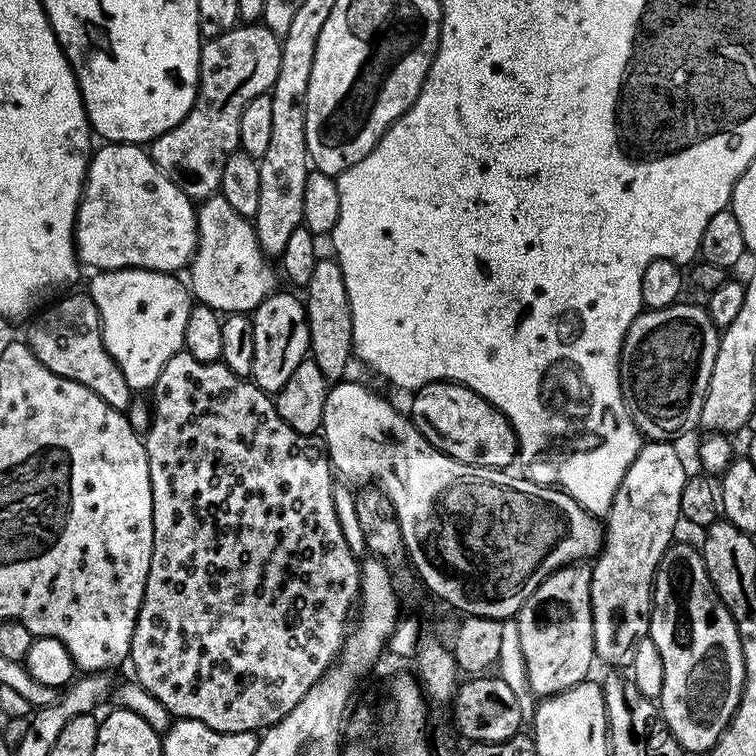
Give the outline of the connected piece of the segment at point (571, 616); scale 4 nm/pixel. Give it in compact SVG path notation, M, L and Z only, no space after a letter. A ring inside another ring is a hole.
M587 563L568 564L550 573L516 613L514 619L524 659L524 676L533 697L558 696L589 679L591 672L588 671L596 660L591 581L592 570Z

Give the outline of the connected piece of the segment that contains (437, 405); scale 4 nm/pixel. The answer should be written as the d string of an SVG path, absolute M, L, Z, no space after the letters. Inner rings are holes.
M435 380L432 384L415 389L413 396L416 397L412 400L410 411L412 425L442 454L463 464L501 470L507 469L512 459L517 459L518 445L512 424L489 400L465 384Z

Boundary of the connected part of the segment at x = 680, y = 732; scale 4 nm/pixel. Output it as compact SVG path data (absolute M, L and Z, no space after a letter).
M674 542L662 554L652 589L648 635L662 654L660 713L685 753L707 754L738 710L744 689L742 642L708 577L699 547Z

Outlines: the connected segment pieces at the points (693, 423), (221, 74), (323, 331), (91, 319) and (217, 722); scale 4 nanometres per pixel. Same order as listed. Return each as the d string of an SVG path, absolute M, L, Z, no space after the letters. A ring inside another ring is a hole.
M684 303L641 311L634 318L620 351L620 389L624 405L628 407L636 429L652 442L675 441L675 436L699 425L706 390L710 386L710 373L714 371L714 358L718 354L721 329L714 326L707 307Z
M263 22L255 24L241 23L226 34L218 34L205 39L200 45L200 86L196 94L194 106L190 106L190 114L182 118L174 130L166 130L153 140L150 145L152 161L181 188L186 195L203 198L217 195L222 182L222 169L226 166L226 158L234 154L240 147L240 127L242 126L242 110L250 106L254 98L265 95L271 89L274 78L278 78L280 65L281 37L275 36Z
M334 258L317 259L314 274L310 274L310 282L306 289L306 311L310 359L318 362L318 370L322 370L329 382L343 381L348 363L354 360L352 311L350 298L346 294L346 278L342 278L340 264Z
M69 293L45 307L30 323L26 343L31 352L48 370L70 378L98 394L104 402L120 411L127 411L132 389L116 360L106 350L101 318L91 295Z
M181 350L177 352L174 358L170 358L170 362L166 362L162 374L158 374L155 384L150 389L150 395L152 395L152 425L149 426L148 436L146 432L143 441L150 462L154 542L150 554L150 574L146 578L146 590L142 598L142 606L138 610L138 618L134 626L134 638L132 639L130 665L132 664L133 670L136 671L134 679L143 688L150 690L150 694L154 694L154 698L158 698L158 702L162 702L162 706L166 706L166 710L172 713L173 717L197 719L198 722L204 722L206 726L210 726L216 731L259 733L261 730L270 727L271 724L276 724L282 718L286 718L286 714L290 714L290 710L294 710L294 706L298 706L298 702L302 702L302 696L322 678L326 669L336 663L340 650L344 647L344 637L350 631L350 617L353 615L354 605L360 598L361 561L352 553L350 546L346 546L346 537L342 534L342 526L338 526L338 514L334 514L334 490L332 489L334 469L329 461L327 451L322 447L319 439L312 436L303 436L298 434L298 430L286 426L286 422L282 422L282 418L278 414L275 399L269 393L260 389L251 379L234 374L222 362L198 362L198 358L194 358L188 352Z

